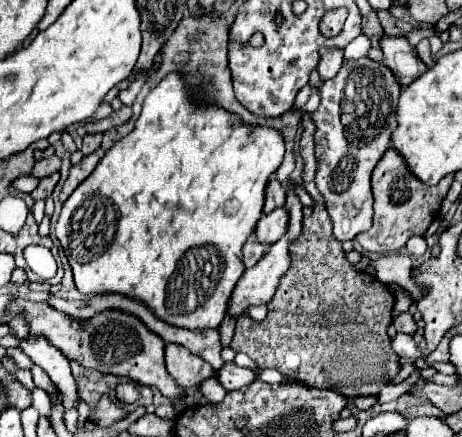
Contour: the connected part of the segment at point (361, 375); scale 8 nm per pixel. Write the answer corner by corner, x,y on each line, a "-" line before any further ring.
303,113
303,135
301,135
301,157
305,159
305,171
303,181
307,193
315,199
313,215
303,219
303,231
299,239
293,243
291,253
291,267
287,275
283,275
271,303
267,303
267,317
263,321
255,321
249,315
243,315
237,319
235,335
231,341
231,349
235,353
247,353
259,367
273,367
281,375
287,375
289,379
299,379
305,383
311,383
321,389
335,389
345,397
369,397
379,395
379,391
389,385
401,371
399,355
395,355
391,347
391,337
387,335
387,329
393,319
393,303
395,295
387,285
381,285
373,275
369,273
357,273
353,271
351,263
345,261
345,251
341,243
331,233
331,219
323,207
323,199
315,187
315,125
311,123
311,113

